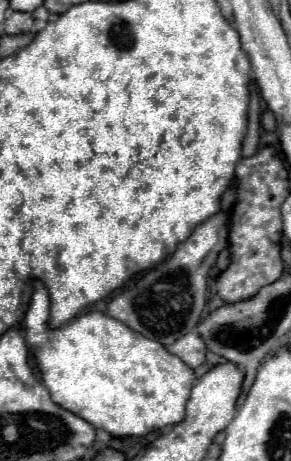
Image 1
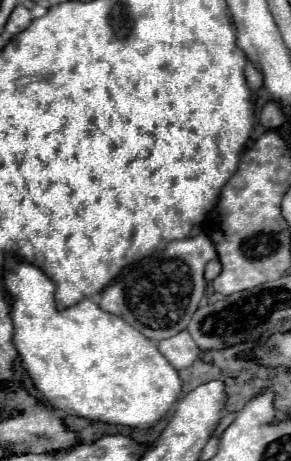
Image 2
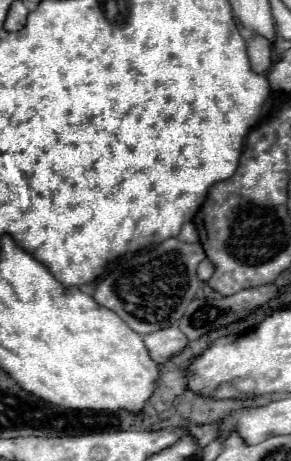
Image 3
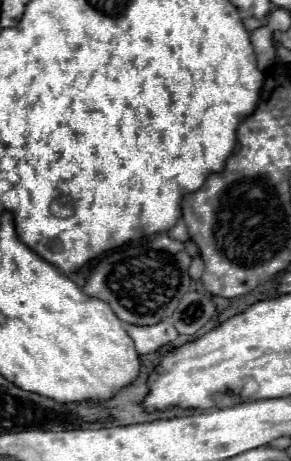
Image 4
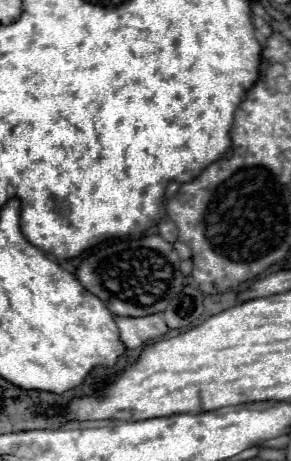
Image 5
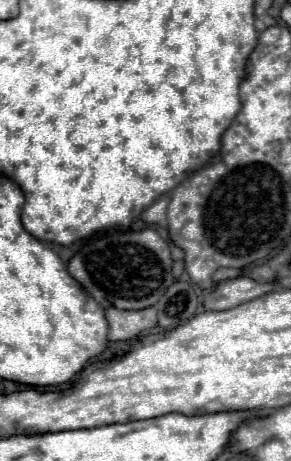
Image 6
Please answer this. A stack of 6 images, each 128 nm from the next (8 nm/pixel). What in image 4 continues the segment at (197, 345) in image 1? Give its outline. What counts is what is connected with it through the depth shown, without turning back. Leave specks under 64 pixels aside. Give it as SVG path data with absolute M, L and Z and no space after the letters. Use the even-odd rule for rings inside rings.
M162 320L160 324L144 326L144 328L128 324L126 330L128 330L128 336L134 340L134 346L136 346L138 354L156 352L160 346L170 344L172 340L178 338L178 332L176 332L174 324L168 322L168 320Z

